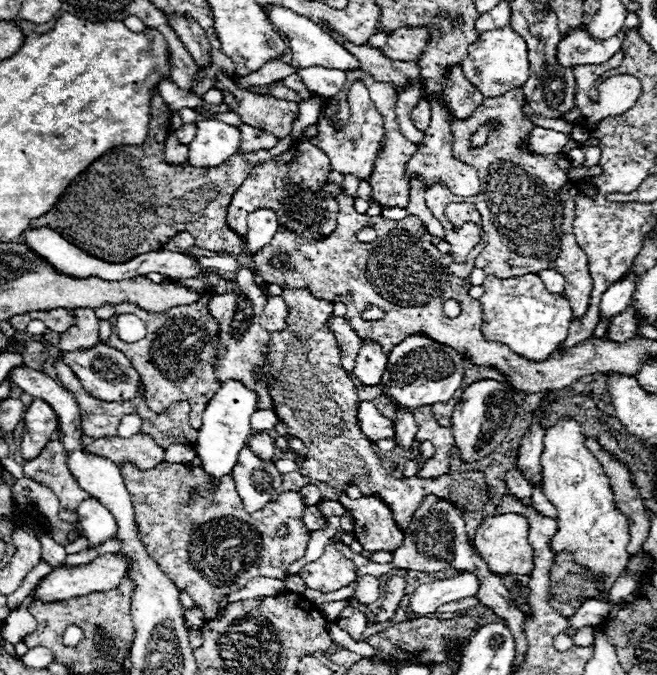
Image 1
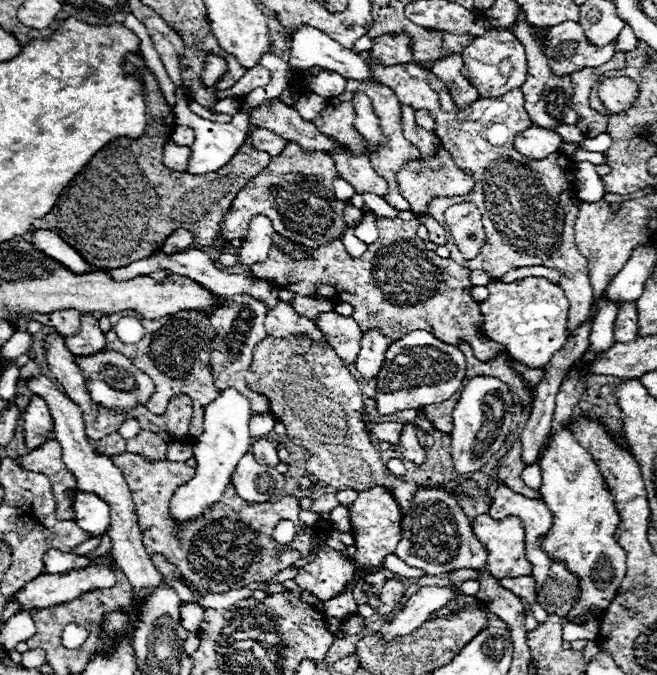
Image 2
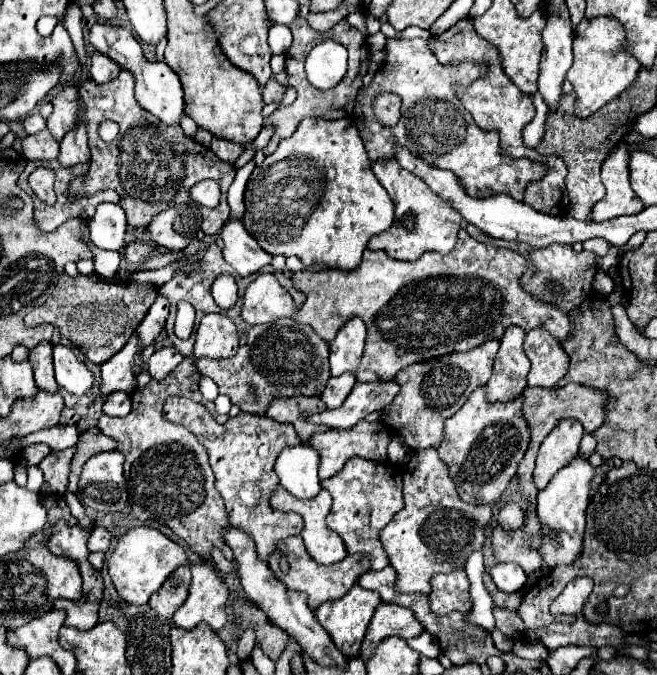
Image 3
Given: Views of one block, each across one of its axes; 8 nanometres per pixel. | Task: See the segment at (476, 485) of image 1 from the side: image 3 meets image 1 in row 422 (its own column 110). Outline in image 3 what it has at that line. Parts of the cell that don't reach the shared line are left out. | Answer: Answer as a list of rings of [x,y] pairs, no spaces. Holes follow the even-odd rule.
[[[60,274],[54,292],[42,306],[36,306],[28,316],[26,324],[52,324],[60,330],[62,336],[72,340],[74,346],[88,358],[92,364],[104,364],[114,354],[118,354],[130,336],[136,332],[138,324],[144,320],[146,312],[154,304],[158,296],[158,288],[154,284],[108,284],[94,282],[90,276],[68,276]]]

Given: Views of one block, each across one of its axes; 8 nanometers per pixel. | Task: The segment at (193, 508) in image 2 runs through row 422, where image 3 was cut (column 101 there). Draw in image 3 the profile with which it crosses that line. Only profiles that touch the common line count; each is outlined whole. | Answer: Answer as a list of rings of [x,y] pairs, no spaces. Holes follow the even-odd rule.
[[[100,204],[94,218],[88,222],[92,244],[102,250],[124,250],[126,234],[126,214],[118,204]]]

